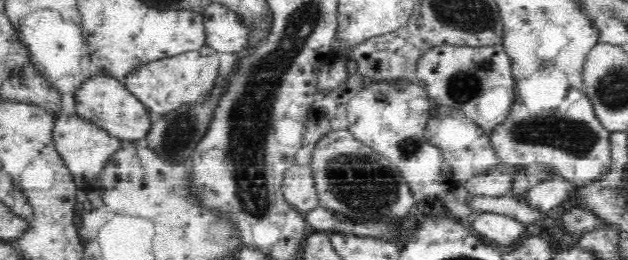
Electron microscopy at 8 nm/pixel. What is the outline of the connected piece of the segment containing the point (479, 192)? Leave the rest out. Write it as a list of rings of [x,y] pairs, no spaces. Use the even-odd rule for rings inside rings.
[[[498,169],[496,173],[486,177],[474,177],[473,181],[466,183],[466,189],[470,191],[472,197],[482,197],[483,200],[493,200],[496,197],[510,195],[512,187],[513,173],[508,169]]]

